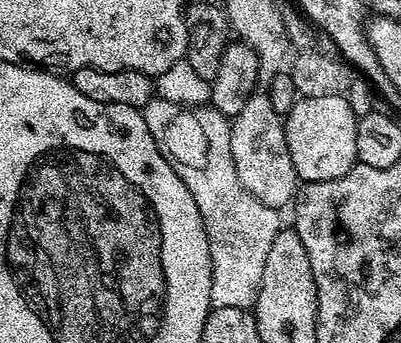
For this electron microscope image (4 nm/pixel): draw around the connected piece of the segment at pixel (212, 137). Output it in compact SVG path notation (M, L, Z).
M153 97L144 108L145 123L155 136L159 152L175 168L179 180L187 184L195 204L199 204L199 216L203 216L203 228L209 237L209 251L213 275L211 276L211 300L219 308L250 309L256 303L259 284L263 280L263 264L267 264L267 252L275 236L283 228L278 207L263 204L243 188L239 172L235 172L235 160L231 156L231 122L230 119L214 110L209 104L203 106L180 106L171 100Z

